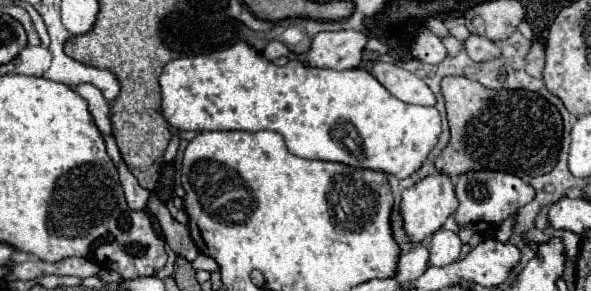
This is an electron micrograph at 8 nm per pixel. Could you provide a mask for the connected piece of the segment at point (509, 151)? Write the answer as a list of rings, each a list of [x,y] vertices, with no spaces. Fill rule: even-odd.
[[[445,77],[441,93],[451,127],[451,141],[435,161],[437,171],[443,175],[457,177],[469,171],[491,169],[531,179],[555,167],[563,145],[563,121],[557,107],[541,95],[525,89],[487,89],[477,81],[457,77]]]

